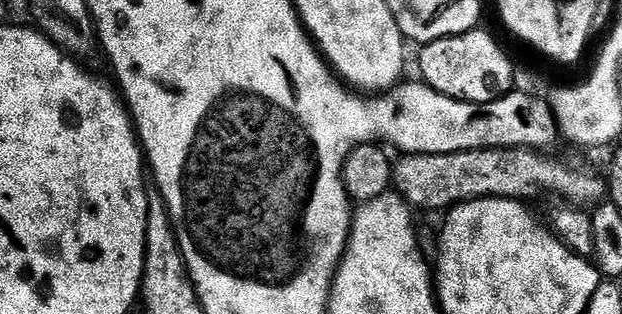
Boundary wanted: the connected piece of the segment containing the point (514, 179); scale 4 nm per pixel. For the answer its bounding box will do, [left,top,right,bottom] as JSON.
[393,147,606,210]

